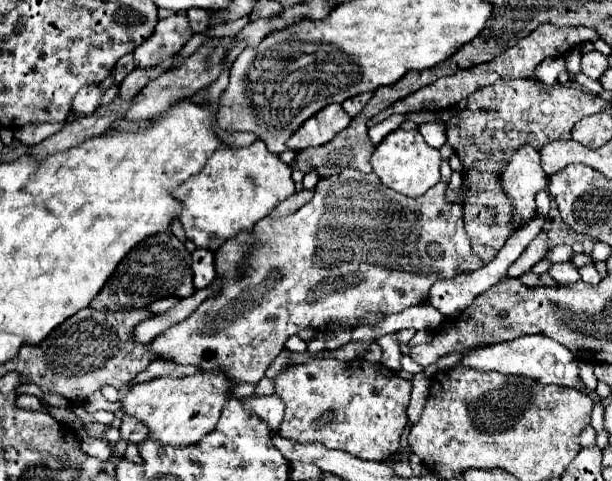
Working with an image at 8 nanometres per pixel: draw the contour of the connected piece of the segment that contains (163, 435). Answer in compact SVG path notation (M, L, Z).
M199 371L183 379L159 377L133 385L119 403L125 415L139 419L149 429L151 439L171 447L187 447L199 443L217 425L221 407L227 403L231 387L233 383L227 381L223 371Z

